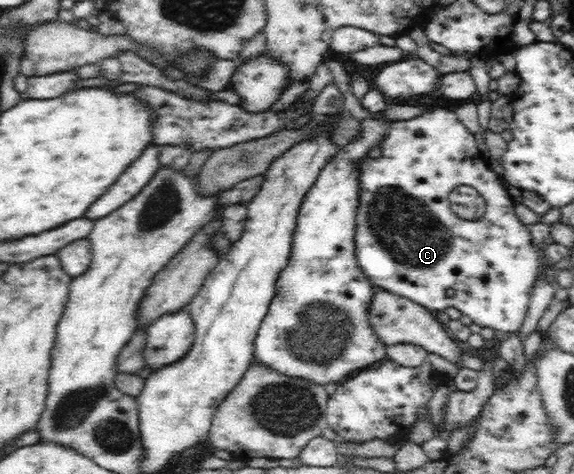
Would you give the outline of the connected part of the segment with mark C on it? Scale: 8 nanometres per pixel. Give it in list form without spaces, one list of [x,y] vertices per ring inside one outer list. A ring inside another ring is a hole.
[[[426,107],[426,112],[422,115],[416,116],[409,120],[398,120],[394,122],[392,129],[389,130],[389,136],[381,142],[381,156],[378,158],[366,157],[361,162],[361,196],[360,206],[357,210],[356,216],[356,230],[355,230],[355,256],[360,265],[360,269],[364,275],[368,277],[375,287],[384,289],[387,292],[404,297],[424,306],[430,312],[444,311],[444,308],[454,307],[458,309],[462,315],[470,316],[473,324],[478,324],[478,329],[488,326],[494,330],[502,332],[517,334],[520,326],[524,323],[524,316],[528,311],[528,300],[530,300],[530,288],[534,288],[536,278],[542,274],[542,254],[536,246],[532,246],[532,238],[528,234],[528,228],[524,224],[518,222],[515,214],[515,204],[512,201],[508,191],[504,189],[504,185],[500,183],[500,177],[497,176],[484,156],[480,154],[480,150],[476,148],[476,140],[474,135],[466,129],[466,126],[458,119],[454,108],[447,107]],[[468,186],[476,189],[480,197],[484,199],[486,206],[486,214],[480,220],[465,220],[451,211],[449,204],[449,195],[457,187]],[[452,288],[454,296],[448,298],[446,290]]]

